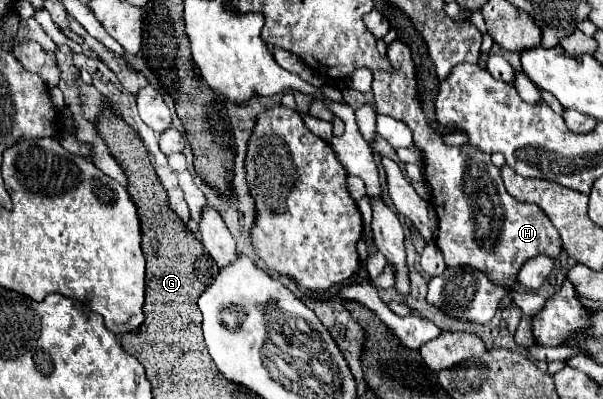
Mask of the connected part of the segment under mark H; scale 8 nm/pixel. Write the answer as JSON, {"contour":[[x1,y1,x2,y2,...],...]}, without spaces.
{"contour":[[395,39,389,43,387,57,393,63,393,71,373,73,375,107,379,113,407,123,407,127,413,131,415,147,423,151,425,183,433,193,429,203,435,207,439,221,437,247,445,257,445,265,469,265,487,273,493,283,513,287,513,279,527,259,539,253,559,257,559,231,553,227,541,207,533,203,521,203,507,193,499,169,491,163,491,155,479,147,471,147,469,143,461,147,449,147,443,141,445,135,427,123,427,117,421,109,414,62,405,42]]}

